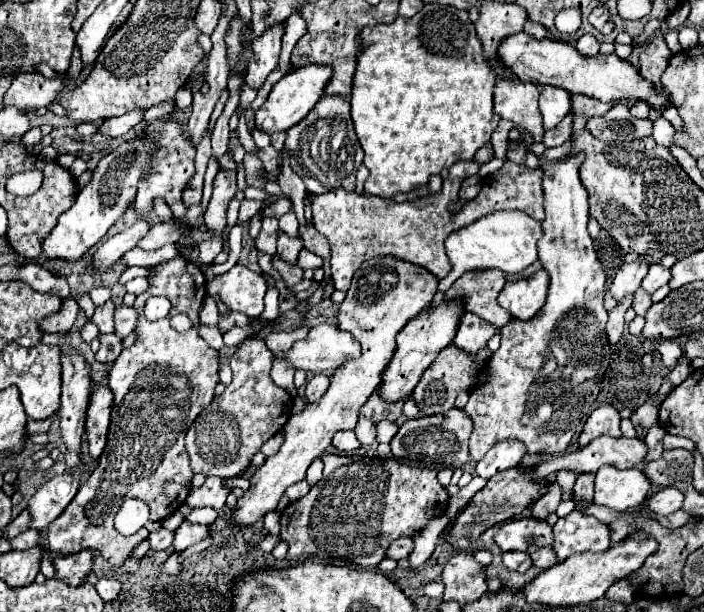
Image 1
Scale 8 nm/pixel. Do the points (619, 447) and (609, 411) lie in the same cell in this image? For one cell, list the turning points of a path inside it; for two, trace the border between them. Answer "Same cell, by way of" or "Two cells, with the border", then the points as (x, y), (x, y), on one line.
Two cells, with the border (580, 447), (588, 446), (590, 442), (593, 442), (596, 438), (599, 438), (600, 436), (611, 436), (612, 438), (619, 438), (622, 436)

